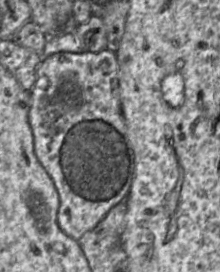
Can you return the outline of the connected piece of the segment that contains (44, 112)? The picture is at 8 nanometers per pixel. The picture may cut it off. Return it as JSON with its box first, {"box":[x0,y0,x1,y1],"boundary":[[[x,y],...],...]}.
{"box":[28,49,135,241],"boundary":[[[106,49],[97,53],[58,52],[43,57],[37,69],[35,85],[30,93],[31,107],[28,118],[33,133],[34,152],[53,181],[59,196],[59,208],[57,213],[58,225],[66,235],[78,241],[86,232],[95,228],[114,206],[126,200],[134,178],[135,154],[128,138],[127,127],[121,108],[119,64],[116,53]]]}

